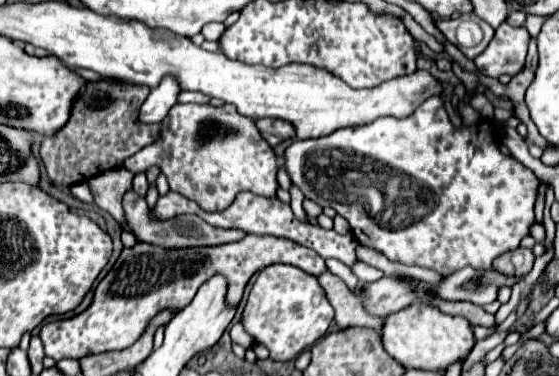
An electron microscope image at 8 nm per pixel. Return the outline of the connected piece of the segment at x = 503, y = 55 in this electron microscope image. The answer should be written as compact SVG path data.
M503 24L495 30L495 36L489 46L473 62L487 76L515 76L525 66L529 38L531 36L525 26L513 28L509 24Z

